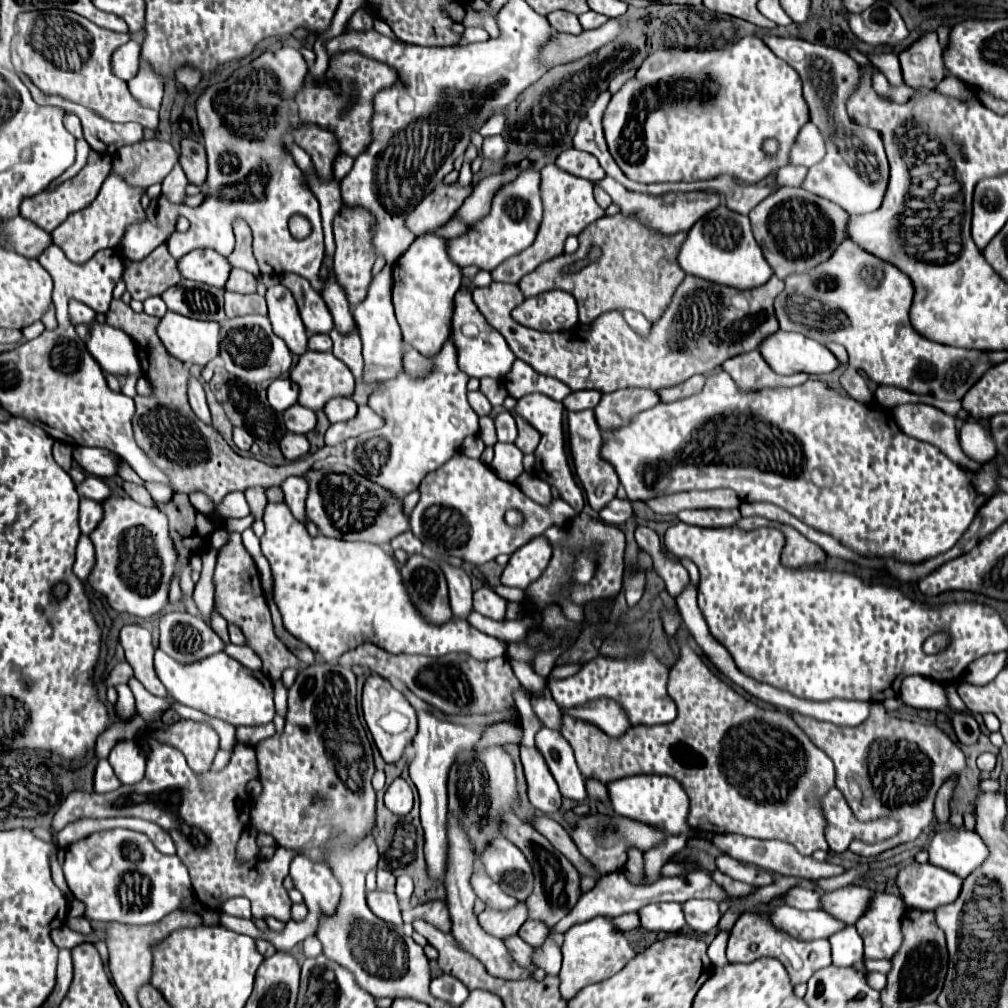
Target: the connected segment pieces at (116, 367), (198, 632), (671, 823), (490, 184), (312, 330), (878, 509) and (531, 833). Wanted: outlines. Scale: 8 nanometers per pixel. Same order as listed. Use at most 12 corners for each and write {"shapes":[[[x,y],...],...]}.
{"shapes":[[[91,322],[87,350],[105,372],[141,374],[123,330]],[[189,612],[159,618],[157,648],[197,662],[225,648]],[[669,776],[607,782],[611,808],[659,826],[687,826],[689,798]],[[521,168],[483,178],[453,218],[465,224],[489,212],[493,194]],[[283,274],[309,334],[333,330],[321,294],[297,274]],[[727,372],[611,432],[637,500],[731,488],[861,556],[999,492],[887,408]],[[507,814],[503,836],[529,858],[529,918],[555,926],[581,874],[533,826]]]}

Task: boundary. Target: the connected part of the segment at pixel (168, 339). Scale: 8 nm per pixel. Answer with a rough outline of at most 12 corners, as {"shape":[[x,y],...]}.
{"shape":[[167,312],[159,340],[183,364],[219,354],[219,324]]}

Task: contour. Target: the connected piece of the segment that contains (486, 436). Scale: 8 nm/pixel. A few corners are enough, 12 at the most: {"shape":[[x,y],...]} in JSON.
{"shape":[[489,416],[479,420],[479,438],[495,446],[495,424]]}

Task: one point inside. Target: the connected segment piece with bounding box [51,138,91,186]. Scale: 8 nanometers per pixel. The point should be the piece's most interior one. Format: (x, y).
(83, 149)

